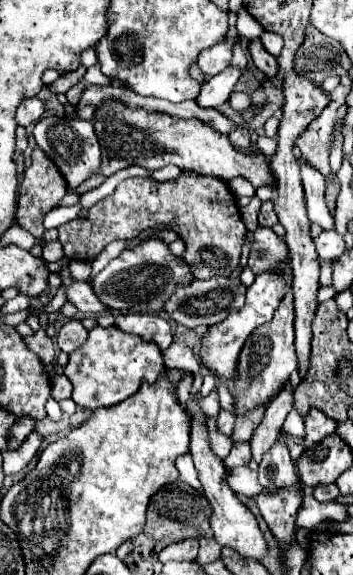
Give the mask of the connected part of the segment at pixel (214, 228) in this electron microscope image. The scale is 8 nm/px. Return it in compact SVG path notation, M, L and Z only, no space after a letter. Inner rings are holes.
M183 170L179 174L179 178L169 180L169 182L155 182L151 178L129 178L125 182L121 182L113 194L109 194L107 198L103 198L101 202L97 202L93 208L89 208L87 218L75 218L63 226L59 226L59 242L63 244L65 256L69 260L95 260L97 254L113 240L131 240L135 236L139 236L143 230L155 228L157 224L165 224L167 228L171 228L173 232L179 234L179 238L185 242L185 252L183 252L183 260L189 264L191 274L199 280L209 280L217 274L225 274L229 276L237 264L239 264L239 256L241 256L241 246L243 246L243 238L247 236L247 228L241 222L239 216L239 206L235 202L233 192L229 190L227 182L221 182L219 178L213 176L201 176L189 170Z

